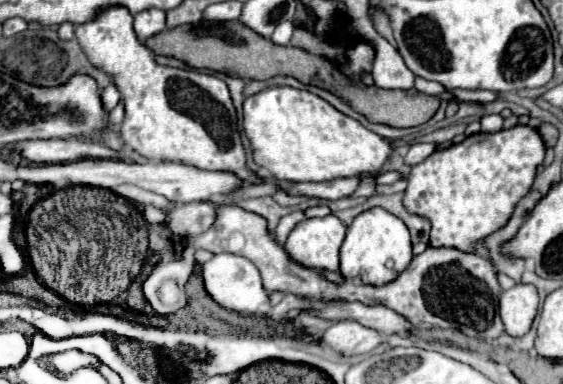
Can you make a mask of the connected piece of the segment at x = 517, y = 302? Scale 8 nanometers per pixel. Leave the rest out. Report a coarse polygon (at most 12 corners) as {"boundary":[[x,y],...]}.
{"boundary":[[517,283],[499,297],[511,337],[523,337],[537,315],[537,289]]}

